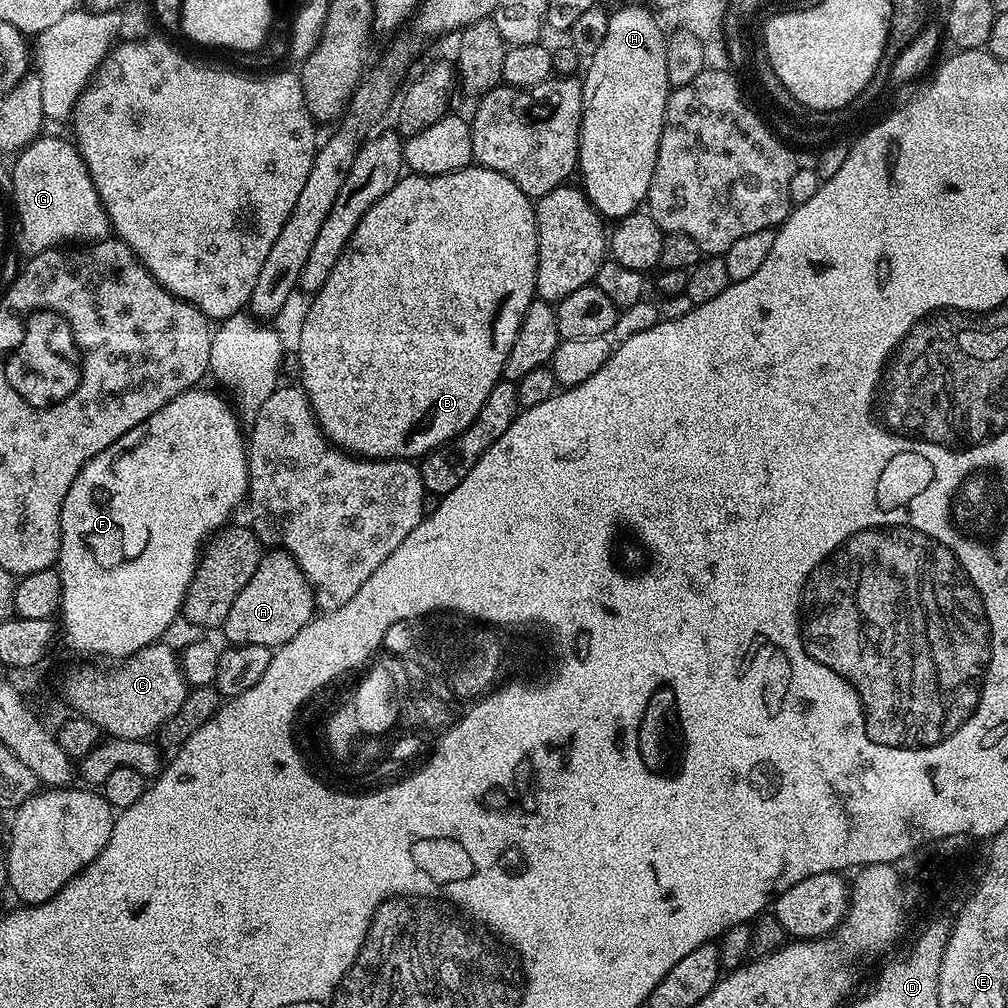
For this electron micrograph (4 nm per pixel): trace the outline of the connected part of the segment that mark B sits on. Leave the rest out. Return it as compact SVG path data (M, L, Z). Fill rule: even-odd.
M469 166L460 168L456 172L448 172L444 176L417 176L415 174L405 174L400 181L395 184L390 191L382 194L366 214L362 214L362 222L354 230L354 234L348 239L348 244L344 247L344 253L338 258L334 270L330 270L330 278L326 278L323 286L311 297L312 305L308 308L308 313L304 316L304 321L300 324L300 380L304 395L307 396L309 404L312 405L312 413L316 415L316 422L321 432L328 437L335 447L351 454L356 458L365 460L410 460L423 458L429 452L453 440L459 432L466 430L478 418L478 410L490 398L490 390L502 379L504 374L504 363L510 354L510 346L514 346L514 338L522 326L522 318L526 310L531 306L532 301L537 299L536 295L536 263L538 262L538 238L536 237L536 209L533 201L525 194L521 188L510 178L498 174L489 168L479 166Z

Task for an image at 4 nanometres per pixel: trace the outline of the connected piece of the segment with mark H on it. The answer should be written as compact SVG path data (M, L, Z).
M632 4L629 8L620 8L615 13L609 15L608 25L606 26L606 38L602 38L602 46L598 46L598 50L587 61L588 73L582 76L584 86L584 117L580 123L580 159L578 161L578 176L584 179L582 183L582 191L588 197L588 201L596 207L601 217L619 218L628 216L632 212L637 211L647 201L648 191L650 190L650 178L654 174L654 166L658 158L658 146L662 138L662 130L664 129L664 115L666 114L666 106L668 105L668 97L670 95L670 85L668 83L668 75L666 74L666 32L660 29L660 24L656 21L657 13L651 7L639 8L638 5Z

